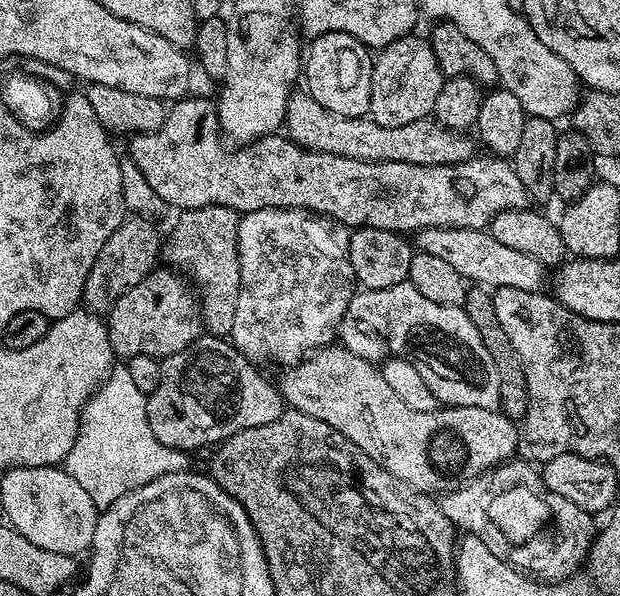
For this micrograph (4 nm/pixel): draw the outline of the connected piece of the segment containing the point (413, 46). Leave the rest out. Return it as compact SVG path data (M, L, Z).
M416 34L397 38L375 57L369 117L381 127L388 128L403 127L429 117L444 82L429 41L416 37Z

